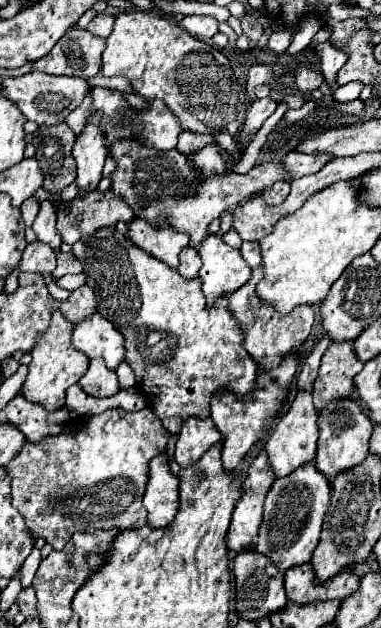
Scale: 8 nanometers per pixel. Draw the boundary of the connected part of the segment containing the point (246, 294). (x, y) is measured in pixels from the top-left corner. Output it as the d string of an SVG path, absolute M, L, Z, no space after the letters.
M256 267L252 271L252 277L250 277L248 285L238 289L236 293L228 293L226 299L228 299L230 313L234 315L234 319L238 321L238 325L244 331L244 349L250 353L250 357L254 359L254 363L258 367L262 367L264 371L270 371L276 365L280 365L282 357L286 357L288 353L298 349L308 339L310 329L314 325L314 315L312 315L310 305L298 307L298 309L294 309L294 313L288 313L288 315L278 315L272 309L272 305L258 299L256 291L254 291L260 277L262 277L262 267Z

